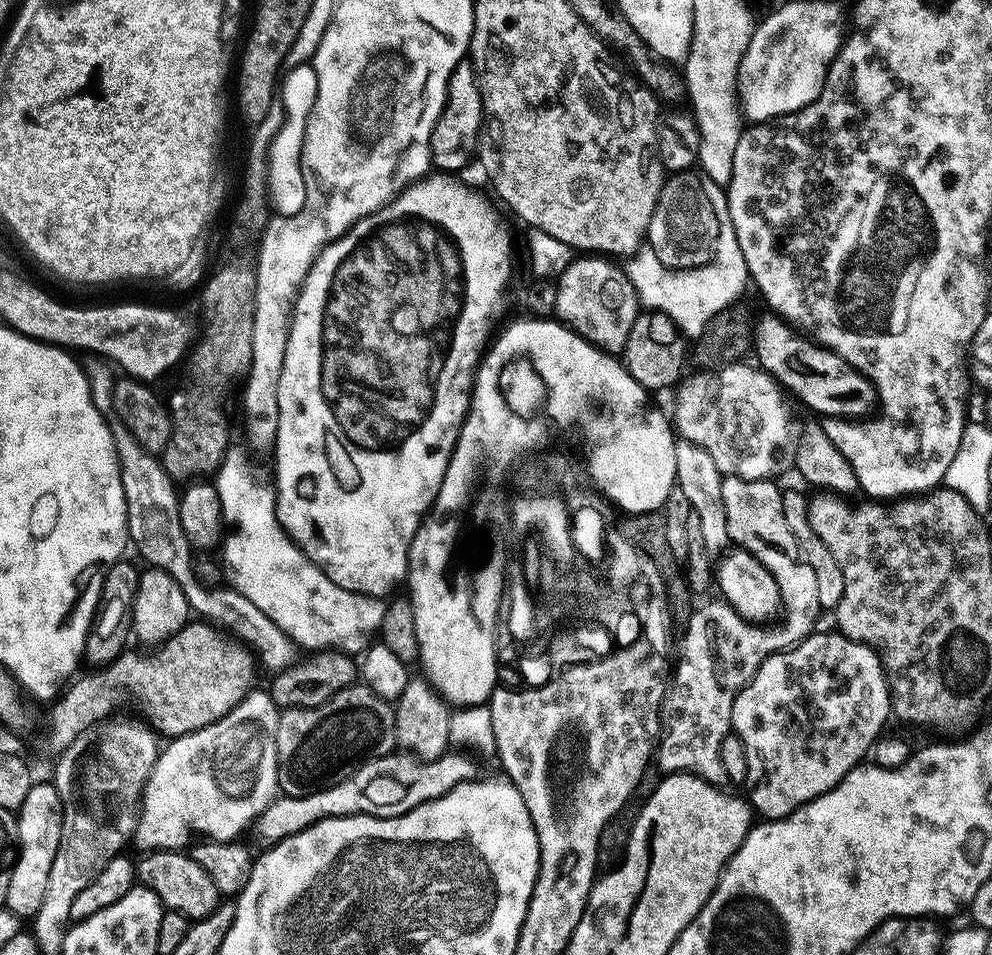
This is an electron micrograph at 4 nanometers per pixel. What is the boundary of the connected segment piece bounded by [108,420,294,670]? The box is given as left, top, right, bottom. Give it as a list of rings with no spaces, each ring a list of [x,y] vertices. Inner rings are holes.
[[[108,422],[108,429],[114,438],[114,446],[120,463],[120,477],[122,478],[122,490],[128,505],[128,539],[140,551],[140,556],[145,560],[145,565],[160,568],[186,594],[188,607],[197,617],[205,621],[213,622],[221,626],[229,633],[239,637],[258,656],[264,659],[264,664],[271,670],[283,670],[293,663],[292,651],[294,645],[280,628],[250,598],[246,598],[241,592],[237,592],[228,586],[206,589],[202,582],[198,582],[196,569],[194,567],[194,549],[189,544],[186,534],[182,530],[180,521],[180,497],[177,485],[174,483],[168,471],[164,469],[163,463],[153,453],[148,452],[126,430],[124,423]],[[229,628],[229,629],[228,629]],[[232,631],[232,632],[231,632]]]

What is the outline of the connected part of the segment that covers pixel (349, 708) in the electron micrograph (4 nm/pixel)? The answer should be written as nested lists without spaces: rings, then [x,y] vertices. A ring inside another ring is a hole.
[[[353,683],[313,708],[283,709],[276,731],[279,791],[286,796],[320,792],[339,782],[353,765],[393,755],[396,747],[395,707],[363,683]]]

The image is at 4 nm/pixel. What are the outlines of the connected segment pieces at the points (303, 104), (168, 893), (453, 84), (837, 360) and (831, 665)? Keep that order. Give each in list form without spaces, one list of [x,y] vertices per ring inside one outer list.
[[[311,63],[293,65],[288,71],[278,88],[278,98],[284,110],[283,124],[268,147],[268,200],[280,214],[297,212],[305,205],[306,184],[301,170],[302,142],[305,140],[306,122],[318,94],[318,76]]]
[[[152,850],[141,855],[144,857],[138,860],[138,880],[143,887],[158,894],[160,903],[167,911],[181,912],[189,921],[195,922],[205,920],[222,903],[222,897],[199,859],[188,854],[184,850]]]
[[[465,58],[458,66],[454,66],[450,74],[444,109],[430,134],[432,168],[444,174],[456,174],[459,173],[459,168],[466,167],[471,160],[473,163],[483,126],[484,107],[480,87],[476,81],[476,71],[472,68],[471,59]]]
[[[767,314],[754,324],[754,356],[781,389],[793,392],[802,403],[824,416],[839,418],[864,418],[873,411],[878,397],[862,373],[847,364],[837,352],[809,338],[799,327],[793,326],[783,316]]]
[[[813,631],[810,637],[812,669],[804,668],[802,661],[795,660],[797,651],[795,647],[785,648],[783,652],[776,652],[770,658],[766,658],[766,662],[762,662],[762,666],[758,666],[758,670],[752,675],[751,682],[744,687],[743,695],[734,698],[734,709],[738,710],[738,718],[733,719],[732,732],[738,738],[742,738],[742,746],[746,746],[746,766],[748,767],[746,799],[759,815],[760,812],[764,815],[761,817],[768,820],[782,820],[794,810],[798,810],[804,804],[809,804],[814,798],[818,798],[829,792],[834,786],[838,786],[838,782],[842,782],[842,778],[846,778],[846,774],[850,774],[850,770],[857,767],[871,753],[873,744],[885,731],[884,723],[887,722],[888,716],[890,720],[893,715],[892,693],[888,690],[888,677],[884,675],[884,668],[880,665],[880,658],[876,651],[864,644],[859,644],[856,640],[851,640],[848,636],[840,635],[839,631],[820,631]]]

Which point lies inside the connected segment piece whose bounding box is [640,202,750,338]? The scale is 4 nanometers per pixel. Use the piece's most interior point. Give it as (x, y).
(690, 300)

